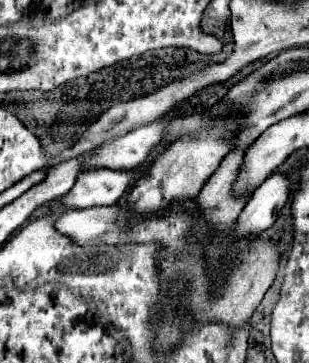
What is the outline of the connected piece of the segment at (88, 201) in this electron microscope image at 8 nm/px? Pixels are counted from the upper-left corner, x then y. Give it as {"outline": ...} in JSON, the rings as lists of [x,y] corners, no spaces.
{"outline":[[[92,169],[92,171],[82,171],[78,173],[78,179],[68,191],[68,195],[60,197],[60,205],[66,209],[86,209],[86,207],[96,207],[96,205],[114,205],[128,187],[132,187],[136,175],[132,171],[112,171],[112,169]]]}

